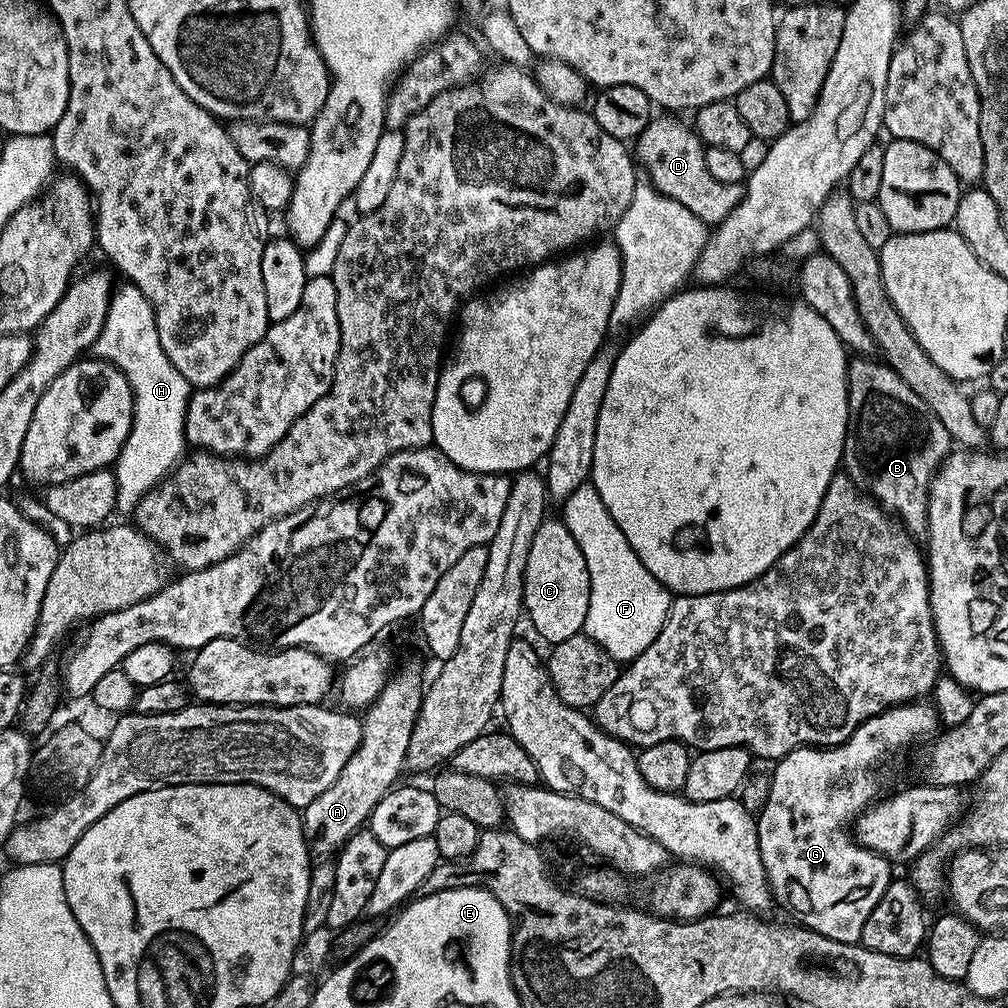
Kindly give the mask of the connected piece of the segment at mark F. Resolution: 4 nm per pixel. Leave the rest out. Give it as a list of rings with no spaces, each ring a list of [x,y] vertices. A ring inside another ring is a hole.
[[[591,482],[578,486],[578,490],[562,502],[562,508],[562,521],[578,542],[590,572],[590,604],[583,635],[598,642],[598,646],[618,662],[634,661],[658,638],[672,609],[673,593],[642,566],[638,554],[634,554],[630,542],[626,542],[626,534],[622,534],[618,522],[610,518],[602,494],[598,494]]]

